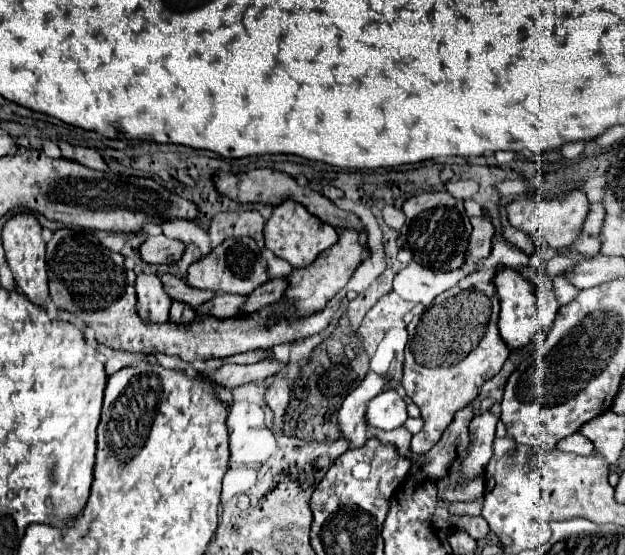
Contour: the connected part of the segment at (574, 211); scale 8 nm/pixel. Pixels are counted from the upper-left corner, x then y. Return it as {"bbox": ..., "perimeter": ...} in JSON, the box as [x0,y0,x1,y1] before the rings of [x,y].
{"bbox":[507,190,589,248],"perimeter":[[[573,190],[563,200],[545,200],[541,196],[523,196],[519,200],[513,200],[507,206],[509,222],[515,228],[531,234],[537,240],[547,242],[551,248],[567,248],[581,232],[587,212],[589,212],[589,202],[581,190]]]}

